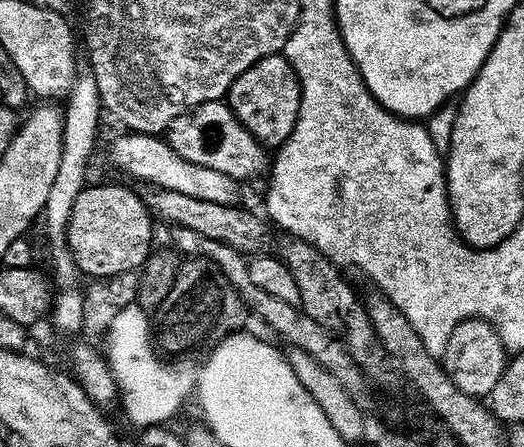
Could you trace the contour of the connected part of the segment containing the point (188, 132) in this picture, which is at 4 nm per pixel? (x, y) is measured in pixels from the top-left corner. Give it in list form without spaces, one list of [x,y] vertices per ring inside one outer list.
[[[209,100],[208,102],[204,102],[203,104],[198,104],[191,111],[185,112],[184,114],[180,114],[178,117],[174,119],[173,122],[170,123],[170,127],[166,129],[164,133],[164,139],[167,144],[172,146],[172,150],[176,150],[176,154],[180,154],[180,158],[188,158],[188,162],[196,162],[196,166],[208,166],[208,170],[220,170],[220,174],[228,174],[233,180],[237,180],[239,182],[245,182],[249,176],[258,176],[267,171],[268,168],[268,156],[266,160],[266,152],[267,149],[256,140],[247,128],[245,128],[240,121],[236,118],[236,114],[233,110],[230,109],[230,105],[223,102],[222,100]]]

